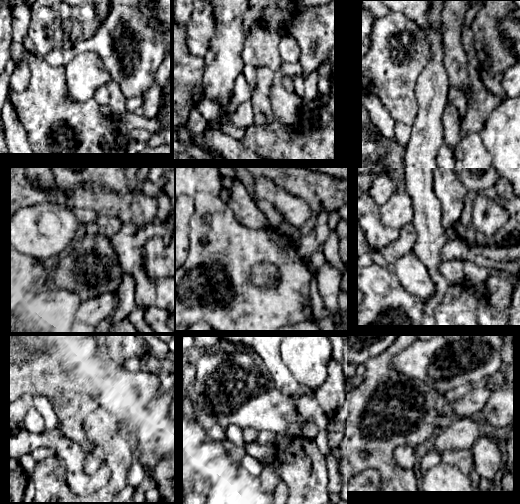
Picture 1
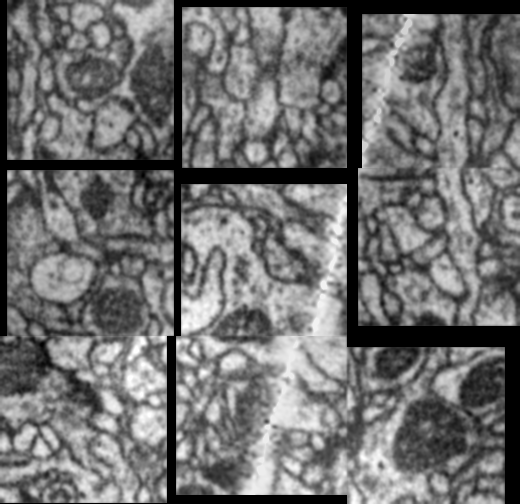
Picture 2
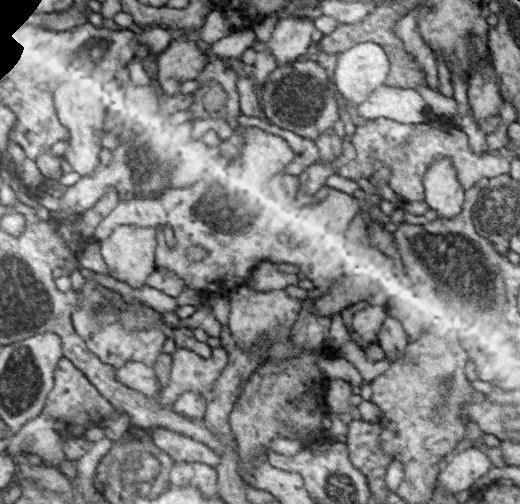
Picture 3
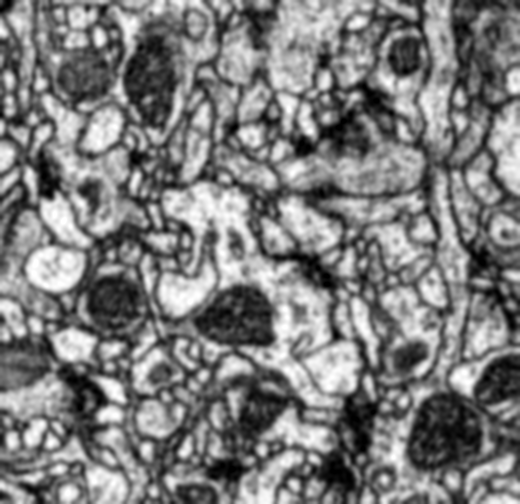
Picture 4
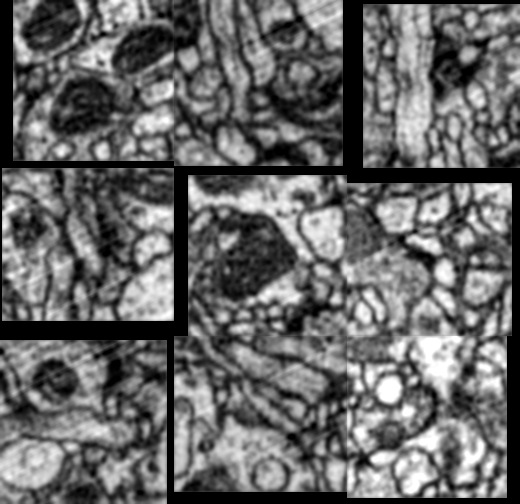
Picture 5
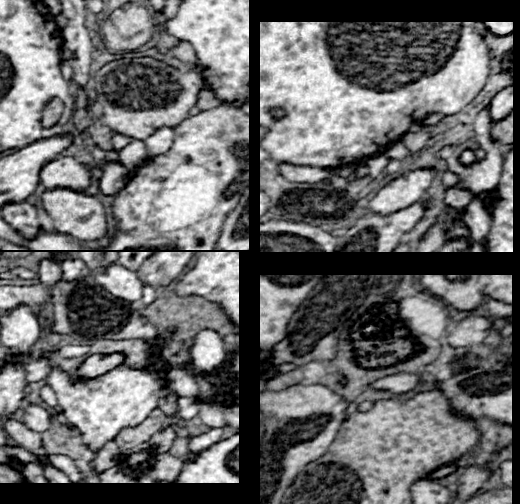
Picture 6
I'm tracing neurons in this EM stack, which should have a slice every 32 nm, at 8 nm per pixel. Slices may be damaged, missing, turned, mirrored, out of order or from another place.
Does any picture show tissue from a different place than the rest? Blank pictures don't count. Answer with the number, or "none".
6

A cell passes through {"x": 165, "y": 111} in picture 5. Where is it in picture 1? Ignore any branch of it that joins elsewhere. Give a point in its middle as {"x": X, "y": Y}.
{"x": 461, "y": 435}

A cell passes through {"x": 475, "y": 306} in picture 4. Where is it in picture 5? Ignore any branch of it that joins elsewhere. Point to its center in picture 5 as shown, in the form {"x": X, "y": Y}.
{"x": 118, "y": 4}

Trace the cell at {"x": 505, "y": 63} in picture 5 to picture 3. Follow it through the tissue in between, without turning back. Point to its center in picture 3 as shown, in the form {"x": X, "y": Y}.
{"x": 364, "y": 455}

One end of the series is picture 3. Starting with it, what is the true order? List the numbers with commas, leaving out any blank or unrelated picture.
3, 4, 2, 1, 5

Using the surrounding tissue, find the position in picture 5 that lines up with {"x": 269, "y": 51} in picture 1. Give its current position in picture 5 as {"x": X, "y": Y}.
{"x": 459, "y": 101}

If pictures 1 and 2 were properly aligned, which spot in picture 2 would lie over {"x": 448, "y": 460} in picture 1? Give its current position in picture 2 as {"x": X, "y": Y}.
{"x": 485, "y": 484}

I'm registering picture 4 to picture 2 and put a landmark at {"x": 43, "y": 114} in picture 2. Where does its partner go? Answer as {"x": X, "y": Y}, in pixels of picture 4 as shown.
{"x": 38, "y": 115}

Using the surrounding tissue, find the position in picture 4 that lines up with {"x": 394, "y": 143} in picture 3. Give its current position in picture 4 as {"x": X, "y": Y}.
{"x": 92, "y": 199}

